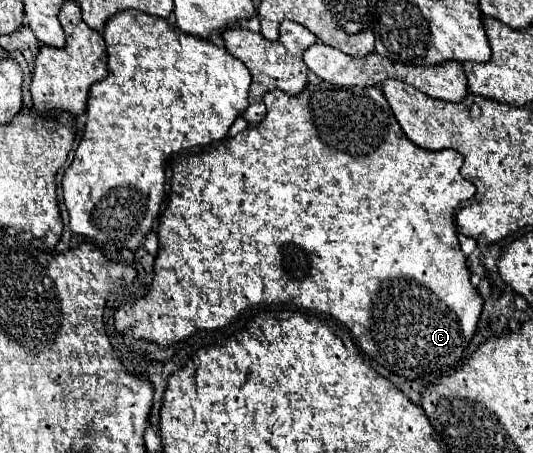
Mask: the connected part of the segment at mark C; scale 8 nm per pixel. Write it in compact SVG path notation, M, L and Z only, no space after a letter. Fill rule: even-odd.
M320 81L316 85L308 83L308 87L296 97L286 95L278 89L270 91L264 95L264 103L268 115L262 123L248 127L232 139L222 139L218 147L202 149L196 153L182 153L172 159L170 197L158 227L160 251L154 263L154 283L150 285L150 293L144 299L136 301L134 305L122 305L118 309L118 323L130 325L130 329L122 335L131 340L154 343L158 347L172 347L174 343L194 335L198 327L228 327L254 305L284 303L288 307L308 311L314 309L338 319L352 331L362 353L394 375L400 375L404 379L438 379L450 375L460 365L462 355L476 333L476 325L482 313L482 297L470 283L470 271L466 265L466 257L462 257L454 223L456 211L462 201L474 197L476 193L476 187L460 175L460 167L464 163L462 155L452 149L426 151L414 145L400 129L388 101L378 87L342 89Z

